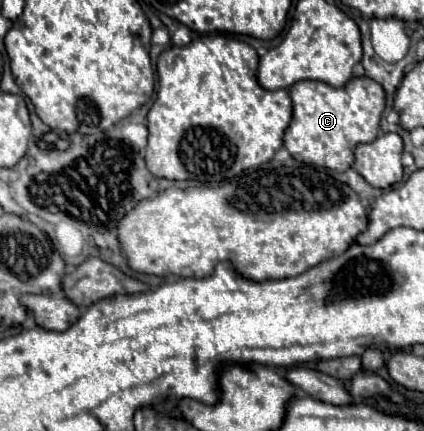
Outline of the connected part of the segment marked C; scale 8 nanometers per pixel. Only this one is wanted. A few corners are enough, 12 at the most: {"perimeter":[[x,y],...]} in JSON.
{"perimeter":[[299,81],[285,149],[347,171],[375,141],[383,87]]}

